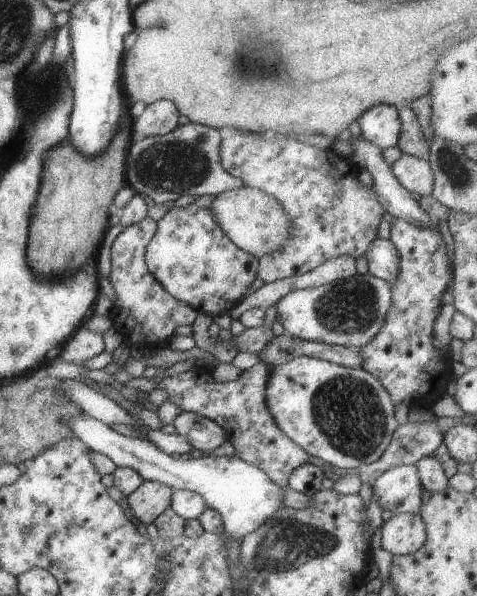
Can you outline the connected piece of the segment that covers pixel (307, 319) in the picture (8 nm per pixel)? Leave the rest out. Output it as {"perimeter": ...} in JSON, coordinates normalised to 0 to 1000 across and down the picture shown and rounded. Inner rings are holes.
{"perimeter":[[[742,458],[662,483],[604,492],[574,512],[579,535],[614,567],[751,586],[799,555],[820,512],[820,482],[771,458]]]}

